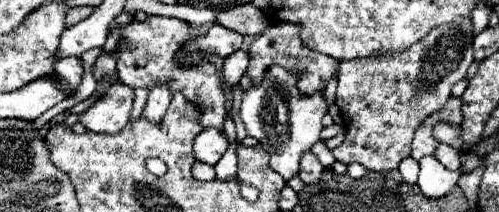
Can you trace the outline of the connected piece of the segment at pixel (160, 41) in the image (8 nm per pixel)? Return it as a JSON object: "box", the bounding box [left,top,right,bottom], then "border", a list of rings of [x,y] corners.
{"box":[117,16,227,130],"border":[[[149,16],[145,22],[131,22],[121,30],[121,38],[129,42],[129,48],[125,48],[119,54],[117,60],[117,72],[119,80],[131,88],[151,88],[155,84],[169,84],[173,92],[181,90],[187,94],[189,100],[199,102],[203,106],[201,124],[203,128],[217,128],[223,130],[223,120],[227,116],[225,108],[225,94],[221,90],[221,82],[215,74],[215,66],[209,62],[201,62],[193,68],[181,68],[173,60],[173,50],[179,50],[193,34],[193,26],[189,22],[177,20],[177,18],[163,18],[163,16]]]}

